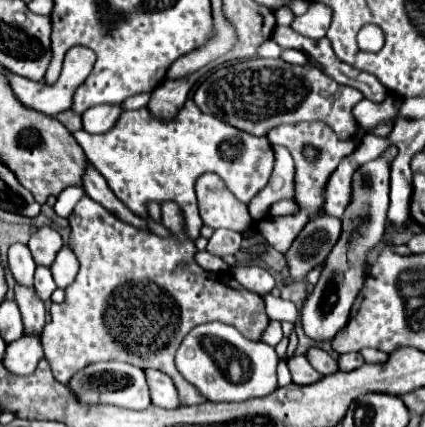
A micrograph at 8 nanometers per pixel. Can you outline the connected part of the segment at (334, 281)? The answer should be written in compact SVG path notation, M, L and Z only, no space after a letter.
M390 147L380 159L370 161L358 169L352 177L352 197L350 205L342 215L342 233L328 259L314 291L308 295L302 309L302 325L308 337L316 341L332 339L348 321L350 307L354 297L358 297L366 281L366 265L370 253L378 247L386 231L386 211L388 211L388 179L390 179L390 161L396 157L398 149Z

